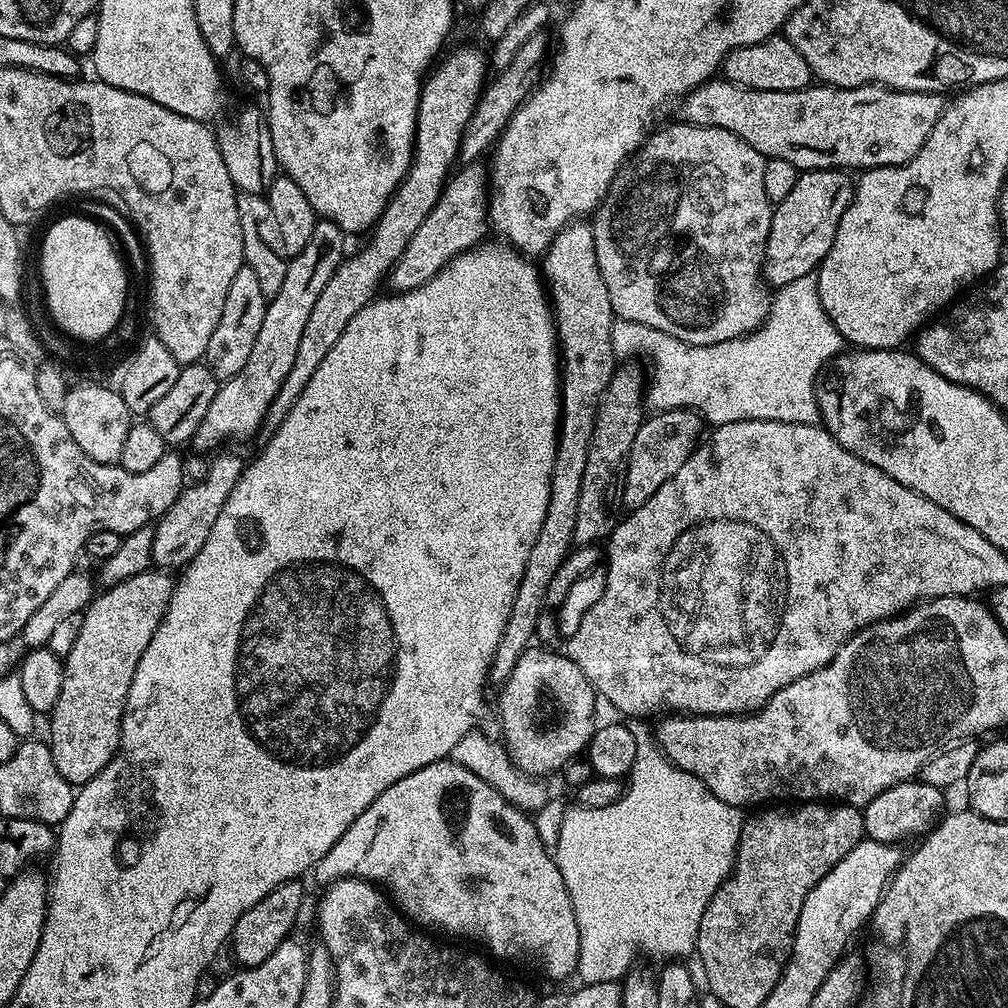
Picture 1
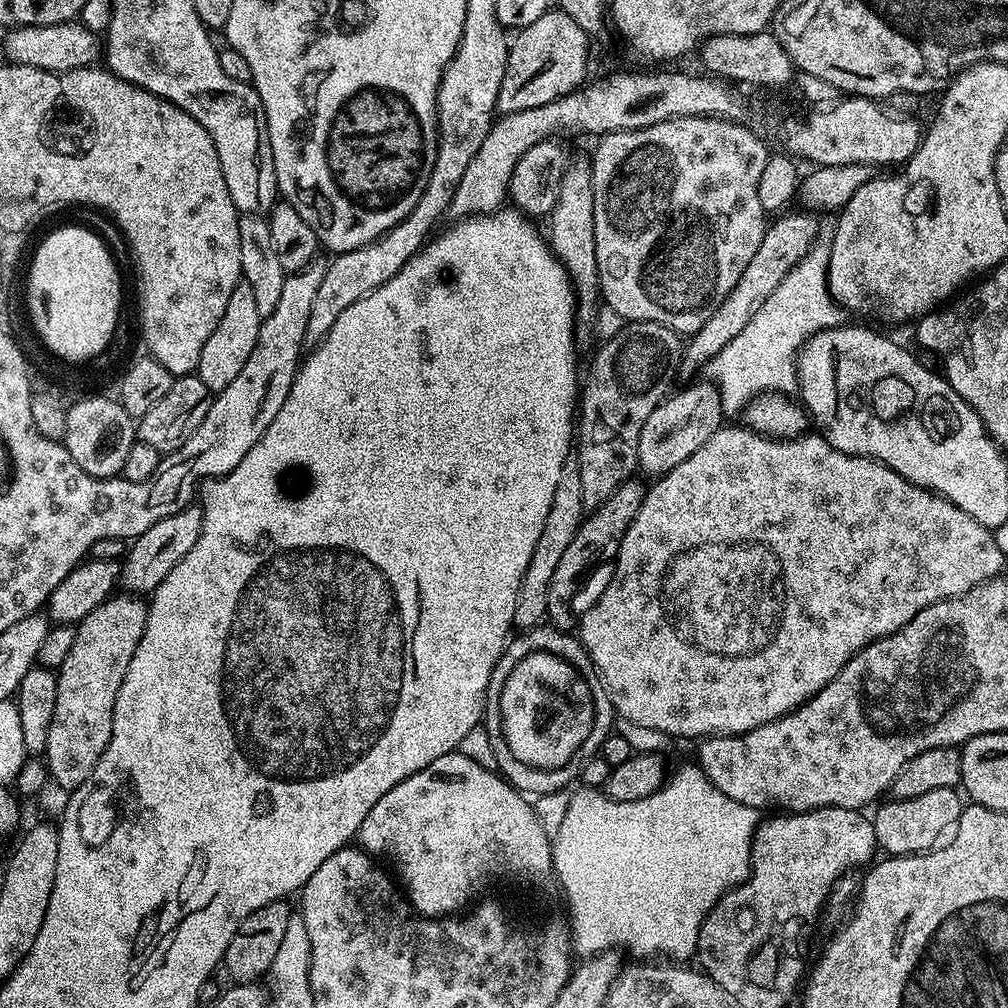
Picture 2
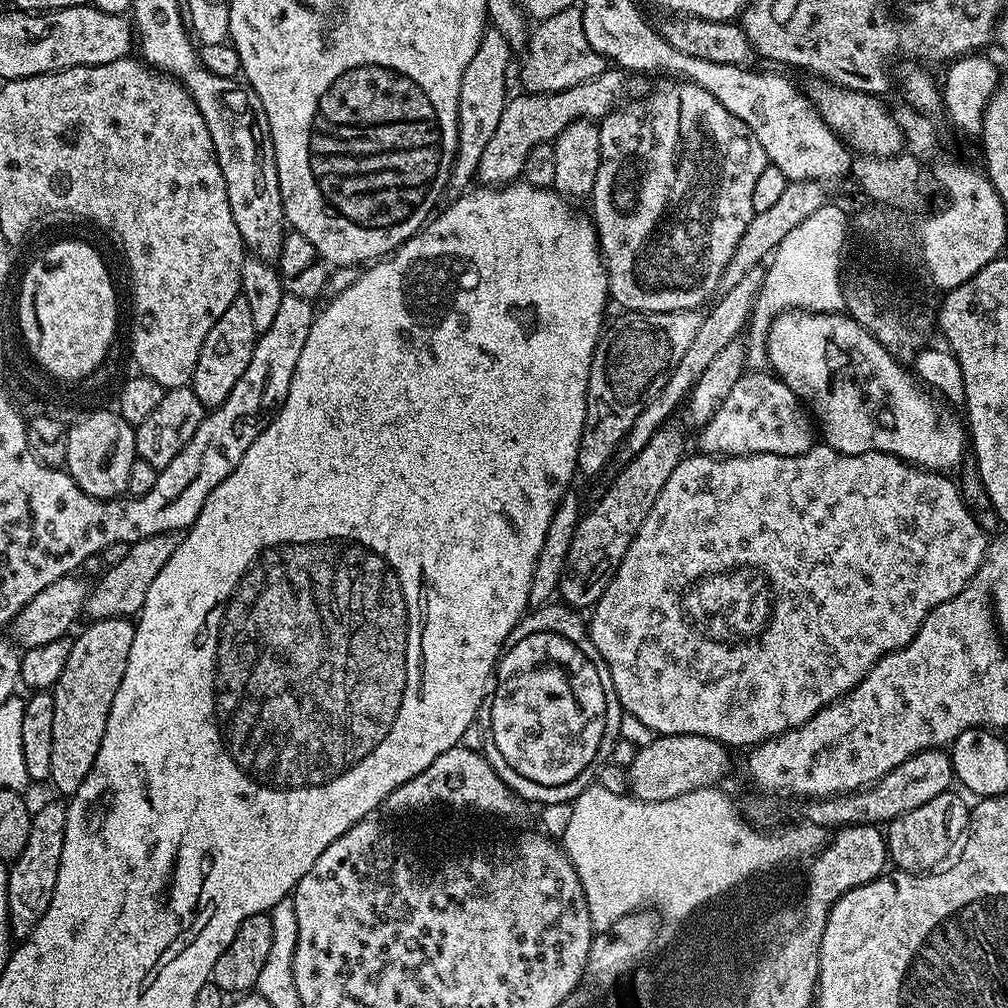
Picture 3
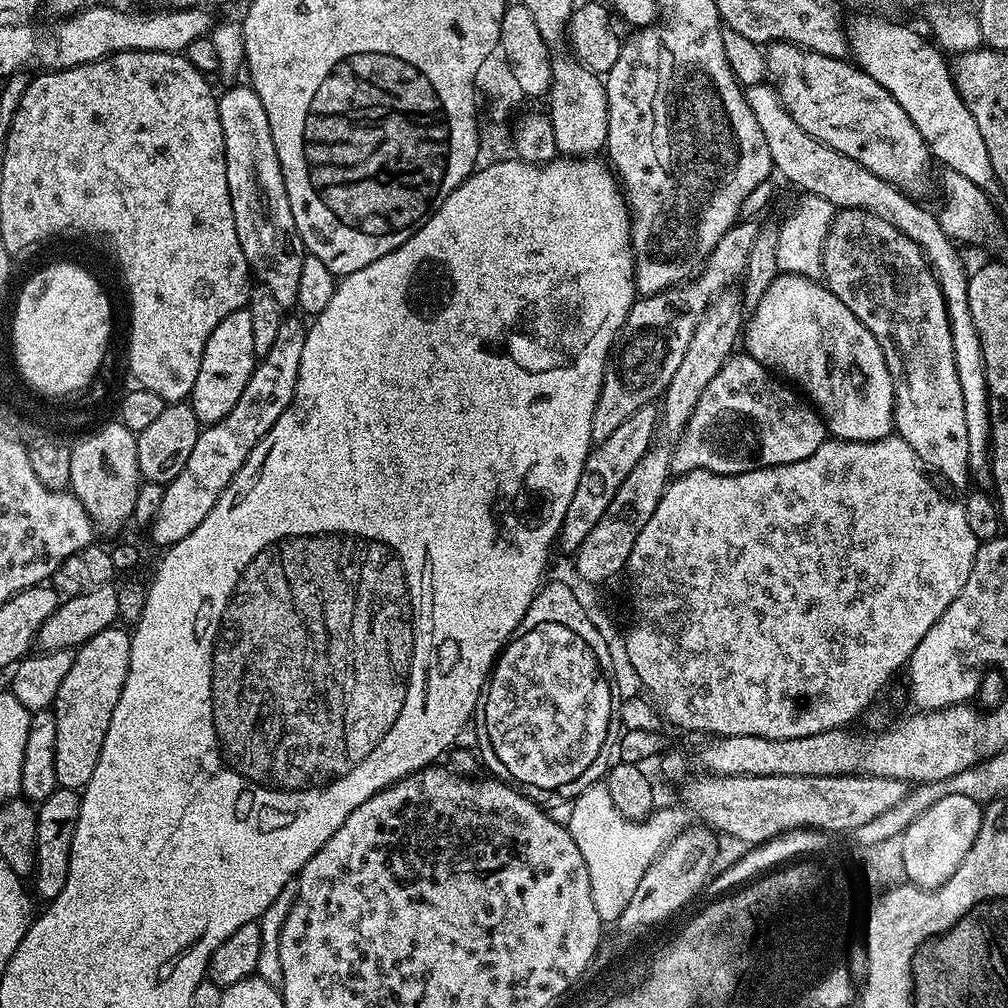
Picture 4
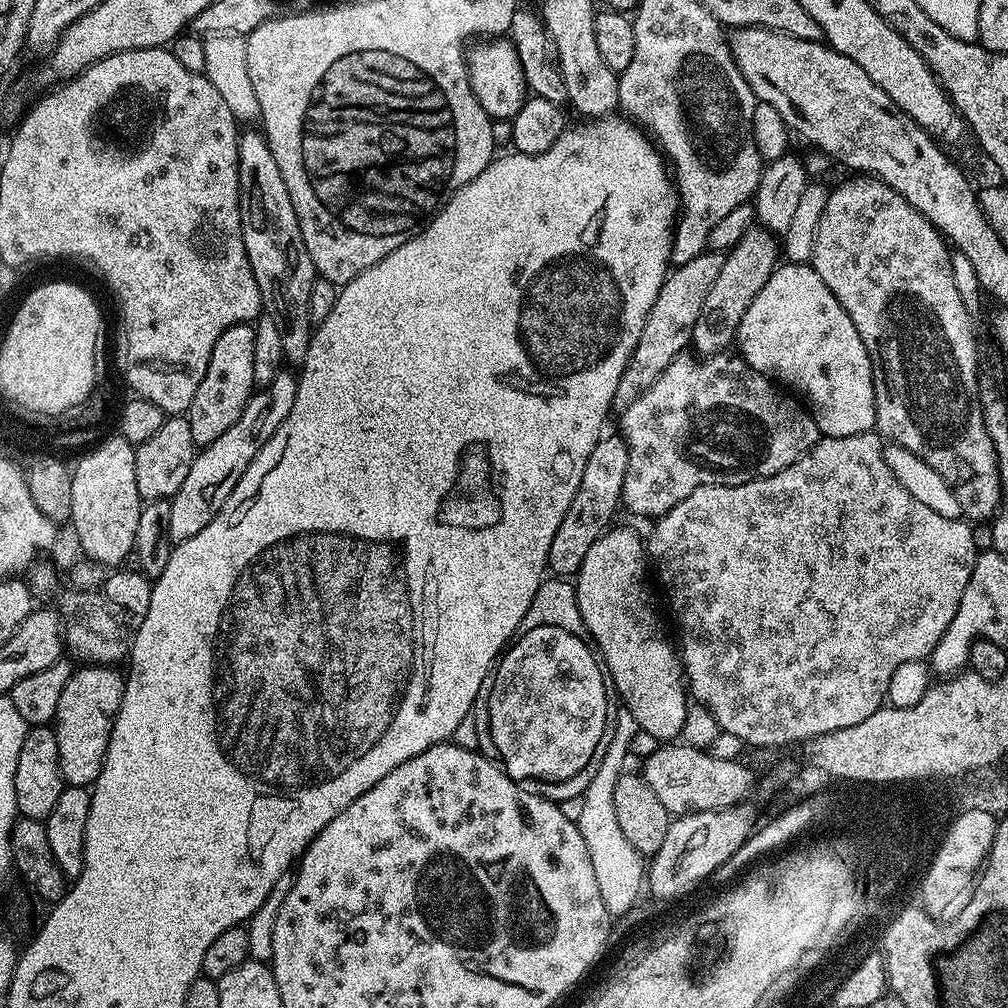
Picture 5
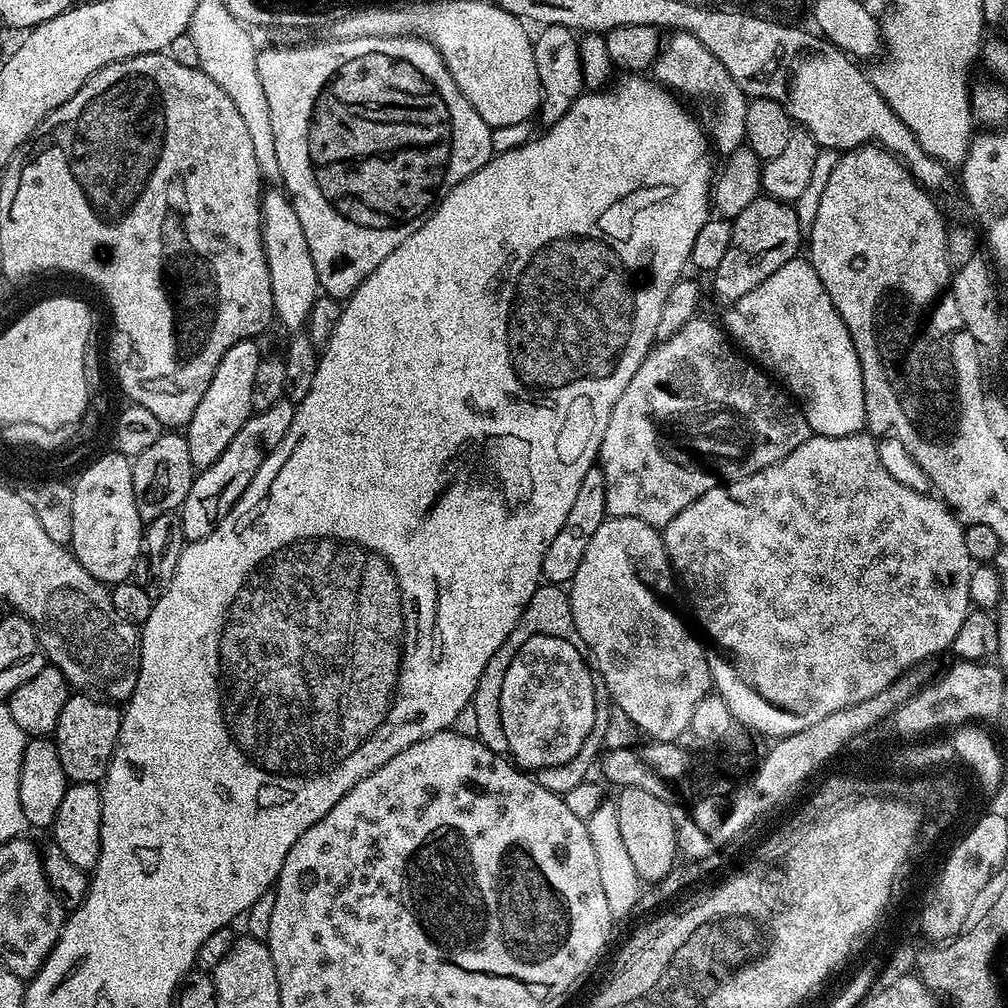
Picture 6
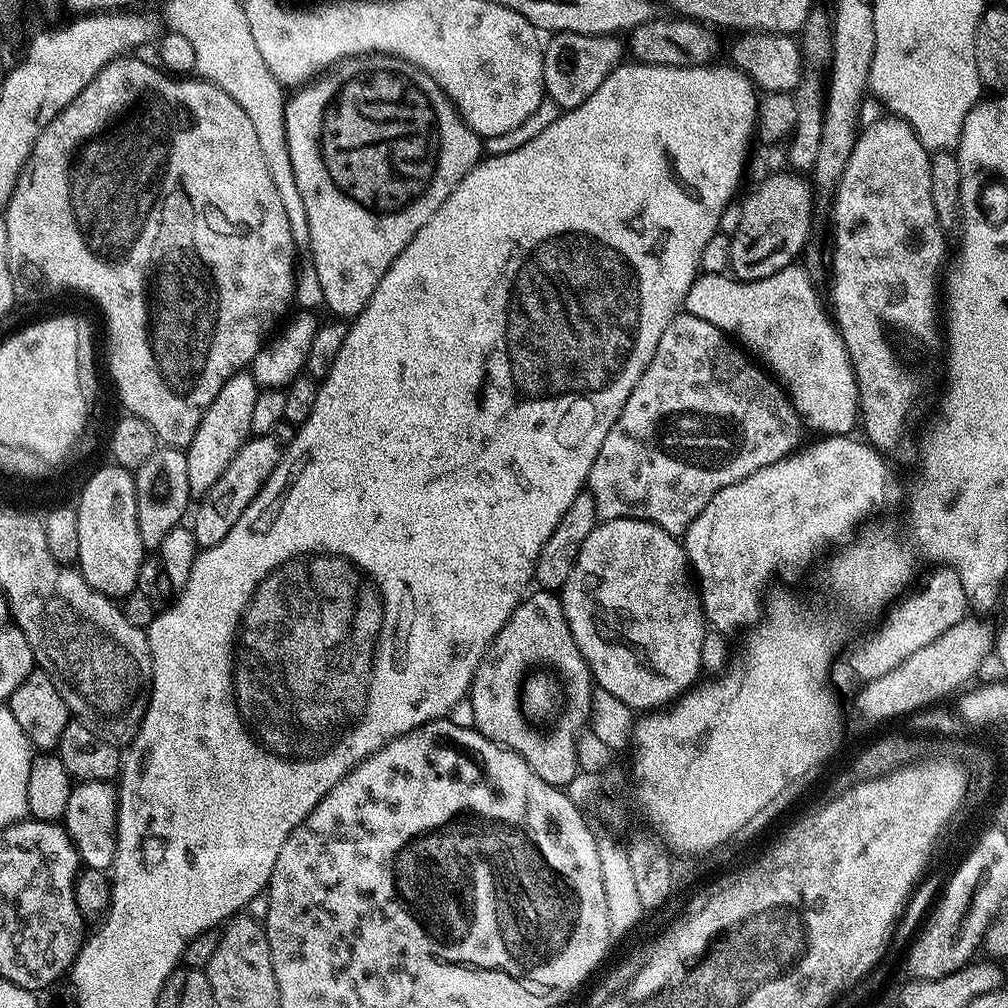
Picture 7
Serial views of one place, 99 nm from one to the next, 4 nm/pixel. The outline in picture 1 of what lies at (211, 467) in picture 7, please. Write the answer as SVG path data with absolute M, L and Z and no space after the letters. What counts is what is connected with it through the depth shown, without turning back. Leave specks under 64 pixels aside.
M247 266L240 268L230 282L226 303L222 306L222 318L218 318L218 327L210 338L210 346L206 346L203 359L203 363L207 364L217 380L223 382L234 378L234 374L238 374L238 370L246 366L246 358L250 358L250 350L258 339L258 330L262 330L262 318L268 309L268 302L262 294L254 270Z

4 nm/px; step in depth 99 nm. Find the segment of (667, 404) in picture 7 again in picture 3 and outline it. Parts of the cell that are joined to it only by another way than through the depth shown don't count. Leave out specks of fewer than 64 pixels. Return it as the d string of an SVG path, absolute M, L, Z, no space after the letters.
M764 370L745 371L738 382L734 382L734 390L726 394L720 409L699 429L701 453L797 456L814 447L814 420L809 409L779 376L760 371Z

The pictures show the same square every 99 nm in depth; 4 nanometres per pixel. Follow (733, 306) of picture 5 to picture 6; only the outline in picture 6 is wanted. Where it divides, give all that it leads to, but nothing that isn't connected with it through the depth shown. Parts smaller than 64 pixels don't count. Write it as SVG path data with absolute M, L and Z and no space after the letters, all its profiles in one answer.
M760 195L732 221L729 249L712 276L714 288L724 302L750 294L750 290L754 290L775 270L795 259L804 242L804 229L798 222L795 207L771 196Z

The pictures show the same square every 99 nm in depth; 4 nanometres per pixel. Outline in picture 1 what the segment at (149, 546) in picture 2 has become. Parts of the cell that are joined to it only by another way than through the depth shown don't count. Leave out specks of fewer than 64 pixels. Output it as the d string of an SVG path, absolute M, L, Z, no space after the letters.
M221 451L219 454L221 456L211 457L210 463L208 465L208 472L204 475L203 480L199 482L189 483L183 490L178 494L178 498L174 502L174 506L170 506L170 510L166 510L163 516L160 517L159 520L155 521L154 524L154 542L152 543L152 564L155 565L157 569L160 570L173 570L172 568L176 568L175 570L183 569L185 564L190 563L194 558L194 554L198 554L198 550L202 550L202 546L206 546L206 538L210 538L210 530L214 530L214 522L218 519L218 514L222 514L222 506L226 502L226 498L230 498L230 490L234 490L234 486L238 482L238 478L245 470L246 464L245 461L240 461L238 457L235 456L232 452L224 452Z

